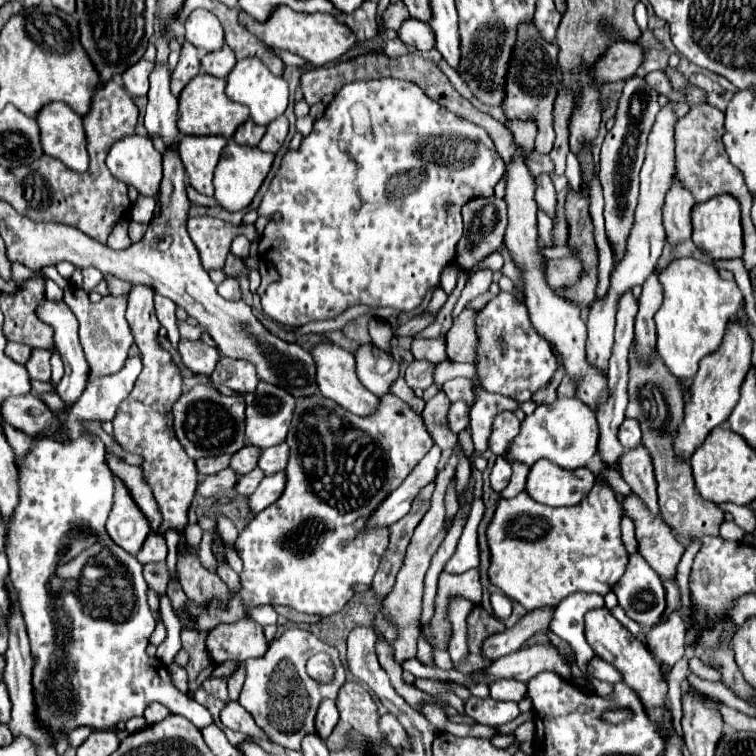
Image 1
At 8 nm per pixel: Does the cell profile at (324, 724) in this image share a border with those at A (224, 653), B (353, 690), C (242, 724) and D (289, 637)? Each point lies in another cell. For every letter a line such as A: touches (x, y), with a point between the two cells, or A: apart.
A: apart
B: touches (337, 720)
C: apart
D: touches (317, 710)

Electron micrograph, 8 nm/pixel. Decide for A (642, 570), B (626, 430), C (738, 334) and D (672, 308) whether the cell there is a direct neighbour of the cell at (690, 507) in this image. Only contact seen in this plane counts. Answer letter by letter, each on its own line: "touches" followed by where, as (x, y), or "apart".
A: apart
B: touches (639, 427)
C: touches (677, 434)
D: touches (667, 368)

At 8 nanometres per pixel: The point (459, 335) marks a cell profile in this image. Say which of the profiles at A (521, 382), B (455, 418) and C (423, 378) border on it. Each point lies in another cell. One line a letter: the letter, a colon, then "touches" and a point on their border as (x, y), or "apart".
A: touches (476, 336)
B: apart
C: apart

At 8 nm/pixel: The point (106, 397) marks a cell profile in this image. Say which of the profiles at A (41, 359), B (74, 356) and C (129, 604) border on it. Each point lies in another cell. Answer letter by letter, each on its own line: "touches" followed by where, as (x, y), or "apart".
A: apart
B: touches (80, 395)
C: touches (77, 436)

